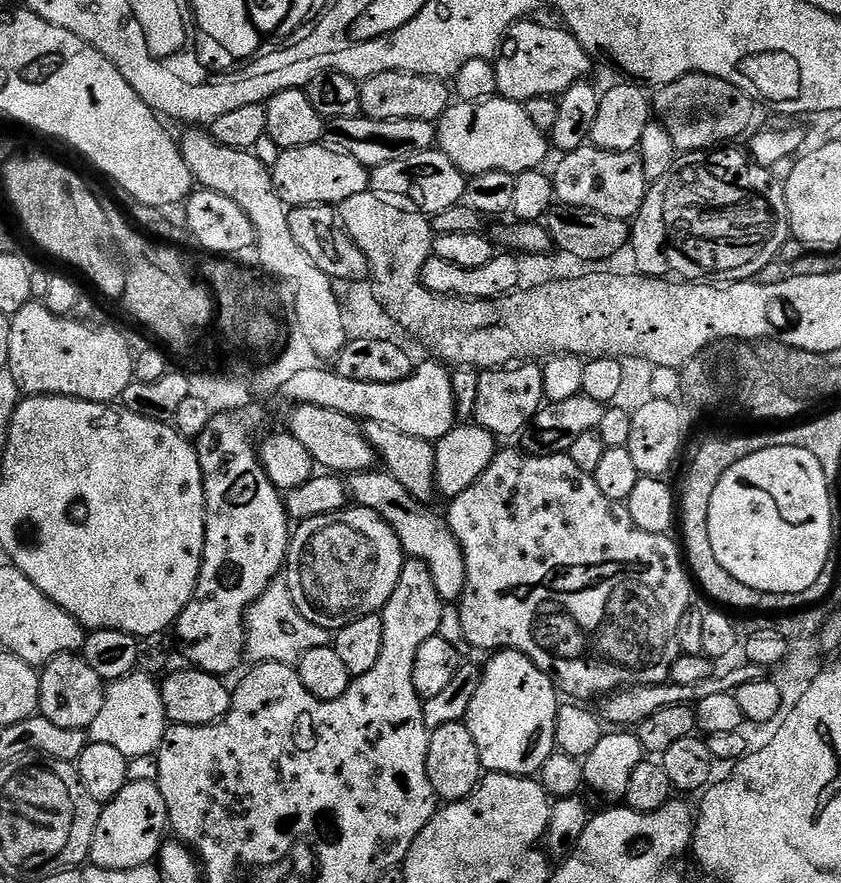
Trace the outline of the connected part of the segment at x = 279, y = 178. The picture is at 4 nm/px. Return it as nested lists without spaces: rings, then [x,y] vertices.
[[[323,143],[285,148],[279,153],[276,165],[271,165],[272,181],[282,202],[292,208],[307,204],[330,204],[338,206],[354,194],[369,191],[370,172],[362,162],[358,162],[349,152],[335,147],[324,148]]]

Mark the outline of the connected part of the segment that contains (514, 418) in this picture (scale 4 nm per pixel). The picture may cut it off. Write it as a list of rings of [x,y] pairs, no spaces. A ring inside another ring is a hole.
[[[524,362],[519,366],[484,370],[480,372],[478,406],[474,406],[474,420],[498,438],[516,436],[523,428],[525,431],[531,425],[545,403],[544,370],[539,363]]]

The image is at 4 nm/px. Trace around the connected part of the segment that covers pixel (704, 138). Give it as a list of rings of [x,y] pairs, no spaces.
[[[693,74],[684,76],[678,82],[665,84],[657,92],[660,93],[654,96],[655,115],[659,123],[670,130],[670,138],[674,138],[674,146],[681,153],[708,150],[723,145],[720,144],[723,140],[732,140],[748,132],[754,101],[730,82],[713,76]]]

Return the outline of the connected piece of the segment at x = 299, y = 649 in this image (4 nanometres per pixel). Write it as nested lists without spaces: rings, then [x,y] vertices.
[[[277,582],[258,598],[248,610],[246,621],[248,630],[248,642],[246,652],[249,657],[253,656],[253,661],[269,664],[278,662],[279,664],[295,665],[302,658],[302,654],[307,654],[309,650],[315,648],[327,648],[333,643],[334,636],[331,631],[322,626],[314,626],[314,622],[306,622],[294,606],[294,598],[290,594],[287,583]]]

